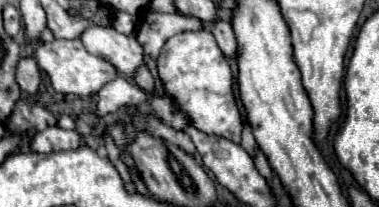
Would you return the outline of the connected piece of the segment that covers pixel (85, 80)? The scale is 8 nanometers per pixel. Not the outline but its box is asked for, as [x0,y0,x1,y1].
[34,39,116,97]

